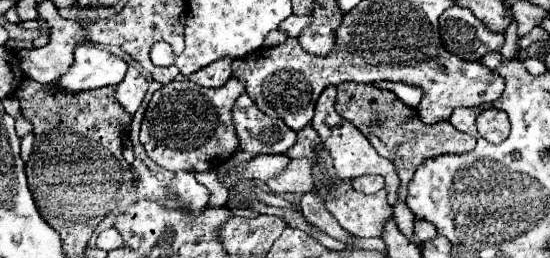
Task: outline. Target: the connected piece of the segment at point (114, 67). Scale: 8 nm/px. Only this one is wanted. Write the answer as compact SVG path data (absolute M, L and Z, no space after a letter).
M80 44L76 46L76 52L74 52L74 62L72 66L68 68L68 72L64 76L60 76L58 80L50 82L48 88L50 90L56 90L56 92L70 92L70 94L76 94L76 92L86 92L86 90L96 90L96 88L102 88L102 86L116 86L120 84L120 80L124 80L126 76L126 62L102 48L96 48L94 44Z

